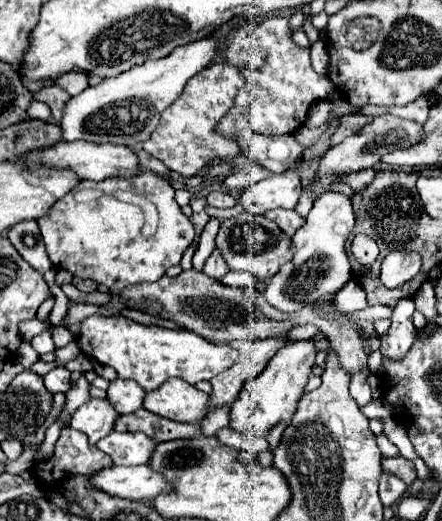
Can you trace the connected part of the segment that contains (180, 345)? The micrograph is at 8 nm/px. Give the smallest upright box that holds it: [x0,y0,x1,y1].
[77,317,241,391]

